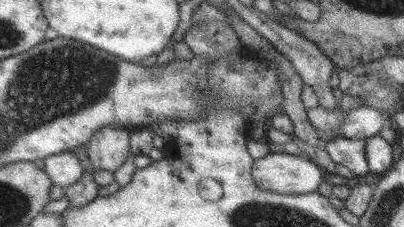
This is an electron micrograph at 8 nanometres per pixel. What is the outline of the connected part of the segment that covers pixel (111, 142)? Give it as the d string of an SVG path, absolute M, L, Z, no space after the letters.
M105 126L93 134L86 146L86 154L95 170L115 173L127 161L130 153L130 133L127 128Z

